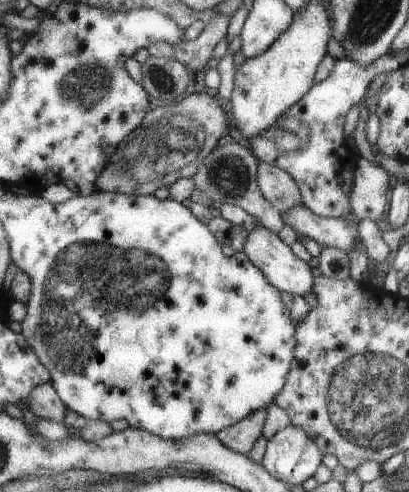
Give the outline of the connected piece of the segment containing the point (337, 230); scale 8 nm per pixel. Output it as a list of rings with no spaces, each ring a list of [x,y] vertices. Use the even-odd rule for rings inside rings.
[[[295,206],[293,212],[282,214],[286,225],[290,225],[303,237],[315,240],[321,246],[337,248],[345,253],[355,248],[361,241],[359,236],[359,222],[349,223],[345,218],[315,216],[305,206]]]

